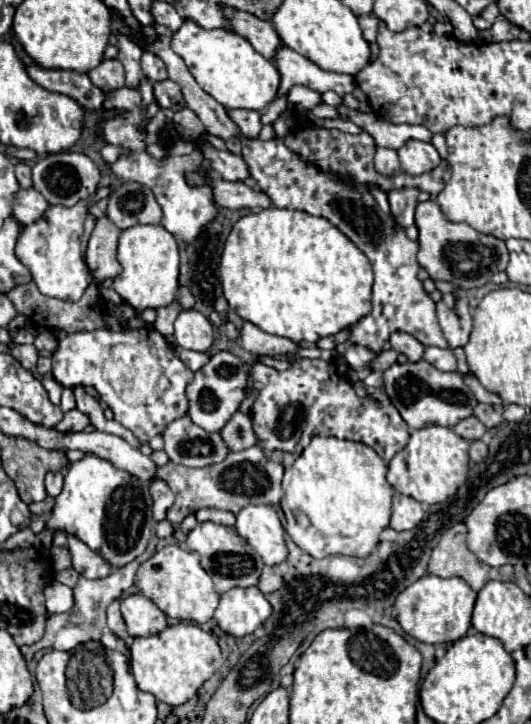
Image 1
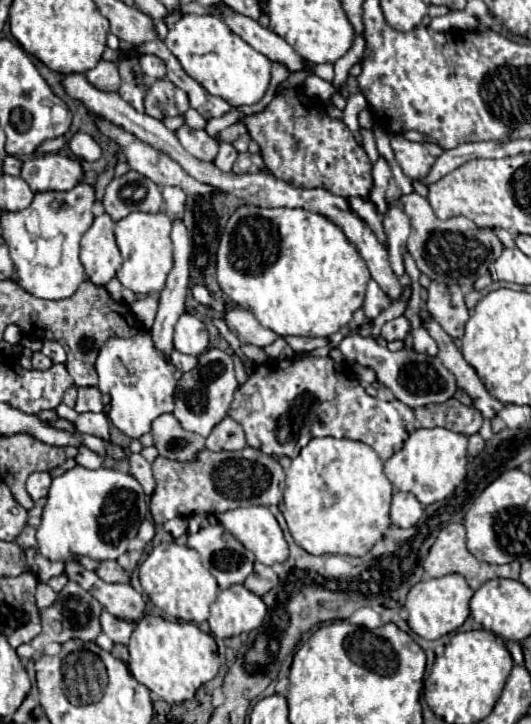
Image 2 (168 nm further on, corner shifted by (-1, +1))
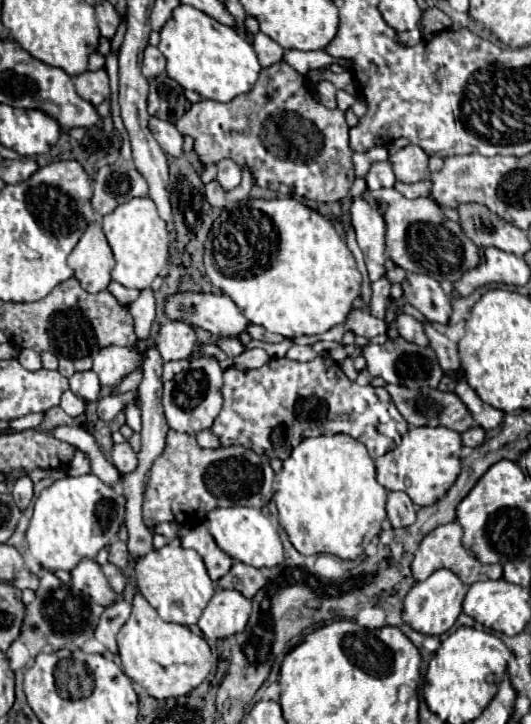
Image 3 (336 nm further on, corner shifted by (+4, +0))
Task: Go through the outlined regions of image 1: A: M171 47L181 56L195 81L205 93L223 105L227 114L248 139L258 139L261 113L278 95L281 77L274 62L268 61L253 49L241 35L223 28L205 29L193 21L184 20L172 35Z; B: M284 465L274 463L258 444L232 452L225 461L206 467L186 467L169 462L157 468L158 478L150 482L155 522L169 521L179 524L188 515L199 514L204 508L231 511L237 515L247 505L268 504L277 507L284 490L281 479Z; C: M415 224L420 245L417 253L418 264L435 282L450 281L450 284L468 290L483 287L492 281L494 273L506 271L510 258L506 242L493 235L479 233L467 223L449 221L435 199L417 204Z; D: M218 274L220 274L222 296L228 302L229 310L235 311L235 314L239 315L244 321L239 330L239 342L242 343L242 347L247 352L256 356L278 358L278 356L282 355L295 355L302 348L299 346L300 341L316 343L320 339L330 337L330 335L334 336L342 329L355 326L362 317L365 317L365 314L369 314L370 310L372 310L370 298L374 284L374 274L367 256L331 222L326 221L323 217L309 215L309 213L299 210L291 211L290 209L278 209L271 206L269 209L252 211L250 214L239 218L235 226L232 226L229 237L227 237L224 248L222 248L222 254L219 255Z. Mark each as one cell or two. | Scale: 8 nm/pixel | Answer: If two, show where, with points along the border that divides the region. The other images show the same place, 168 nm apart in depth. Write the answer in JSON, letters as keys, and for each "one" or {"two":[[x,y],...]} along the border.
{"A":{"two":[[227,110],[247,108],[259,111]]},"B":{"two":[[158,478],[174,494],[174,503],[166,513],[166,518]]},"C":"one","D":{"two":[[244,322],[252,322],[266,332],[290,338],[298,343]]}}

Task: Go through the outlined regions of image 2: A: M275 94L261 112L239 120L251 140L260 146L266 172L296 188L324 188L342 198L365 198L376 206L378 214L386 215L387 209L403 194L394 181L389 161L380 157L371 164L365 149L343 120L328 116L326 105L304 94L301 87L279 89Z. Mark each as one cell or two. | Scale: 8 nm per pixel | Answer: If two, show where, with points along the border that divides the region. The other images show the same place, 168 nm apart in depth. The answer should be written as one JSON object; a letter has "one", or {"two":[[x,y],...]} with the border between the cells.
{"A":{"two":[[373,165],[371,168],[371,186],[365,197]]}}

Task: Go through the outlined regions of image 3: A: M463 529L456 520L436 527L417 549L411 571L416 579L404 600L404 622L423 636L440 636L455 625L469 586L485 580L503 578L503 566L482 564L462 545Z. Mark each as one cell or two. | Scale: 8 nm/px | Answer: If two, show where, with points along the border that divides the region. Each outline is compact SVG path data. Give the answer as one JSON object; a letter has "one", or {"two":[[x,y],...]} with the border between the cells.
{"A":{"two":[[416,582],[439,568],[448,568],[468,587]]}}

